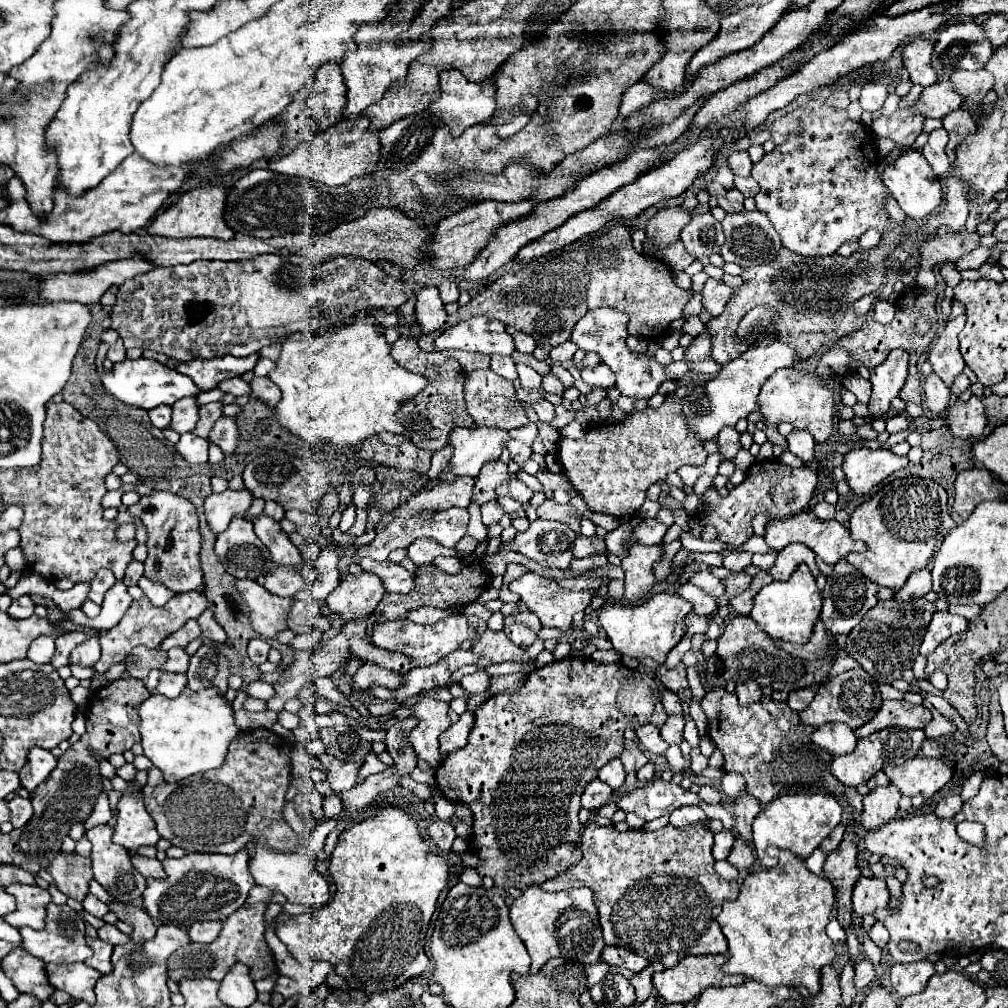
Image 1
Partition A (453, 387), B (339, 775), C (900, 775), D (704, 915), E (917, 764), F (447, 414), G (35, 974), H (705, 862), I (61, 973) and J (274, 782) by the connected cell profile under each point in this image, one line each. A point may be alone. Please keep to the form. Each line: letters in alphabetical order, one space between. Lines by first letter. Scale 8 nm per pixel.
A F
B
C E
D H
G
I
J

